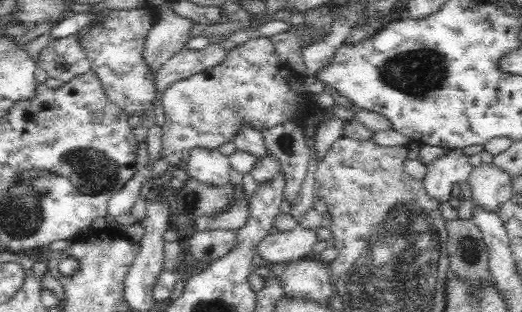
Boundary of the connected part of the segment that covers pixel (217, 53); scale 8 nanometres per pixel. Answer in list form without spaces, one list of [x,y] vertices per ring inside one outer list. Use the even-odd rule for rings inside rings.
[[[211,41],[209,46],[202,50],[181,48],[165,65],[159,68],[157,74],[157,92],[163,95],[165,90],[181,80],[193,77],[195,74],[205,72],[223,64],[227,50],[221,43]]]

